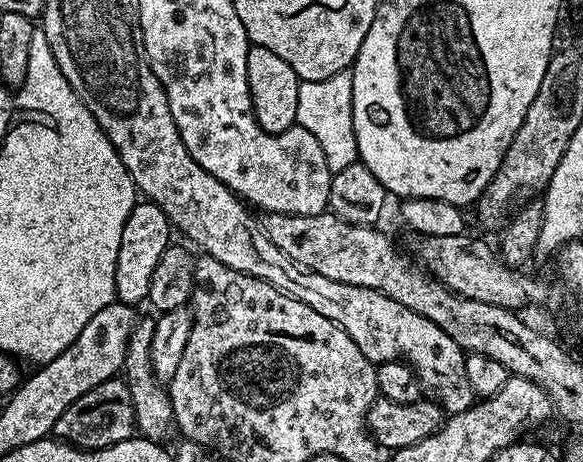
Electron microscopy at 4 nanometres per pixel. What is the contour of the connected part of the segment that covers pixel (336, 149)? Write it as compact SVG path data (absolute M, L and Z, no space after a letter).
M347 69L324 81L302 81L298 85L297 126L312 133L312 137L316 137L316 143L324 152L324 161L332 173L345 169L347 165L359 162L356 129L352 117L353 76L353 70Z

